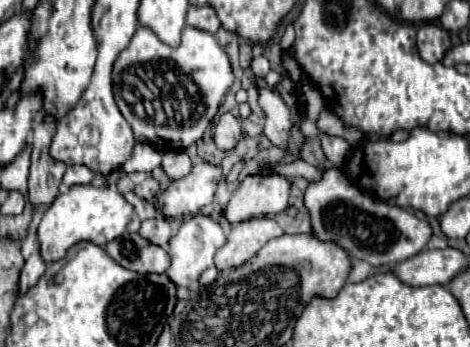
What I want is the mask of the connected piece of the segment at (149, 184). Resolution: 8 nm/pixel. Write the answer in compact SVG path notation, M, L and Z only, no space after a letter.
M147 177L141 185L135 187L135 195L143 197L143 199L147 199L147 201L151 201L151 199L157 195L157 191L159 191L159 183L157 183L153 177Z

